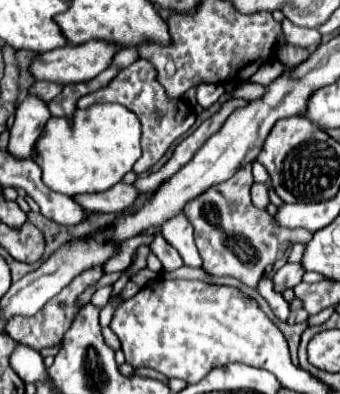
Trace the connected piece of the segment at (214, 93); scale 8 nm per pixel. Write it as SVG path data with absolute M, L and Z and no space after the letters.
M201 84L197 88L197 102L199 102L199 106L209 108L217 100L219 100L219 84Z

